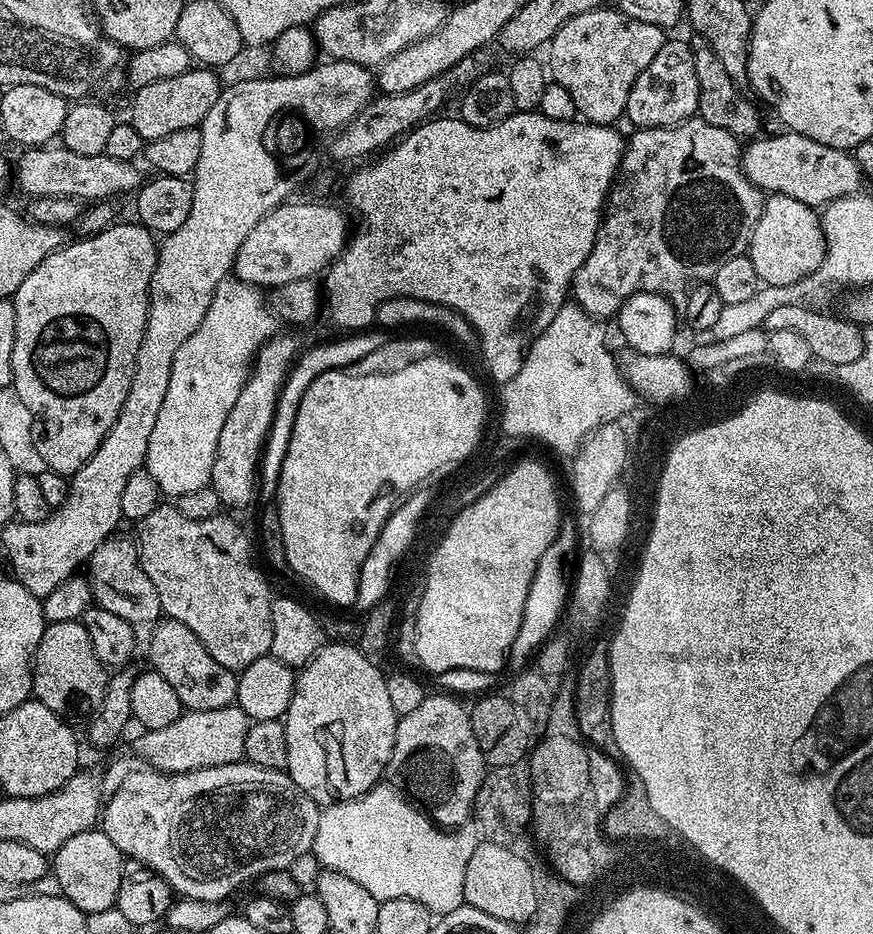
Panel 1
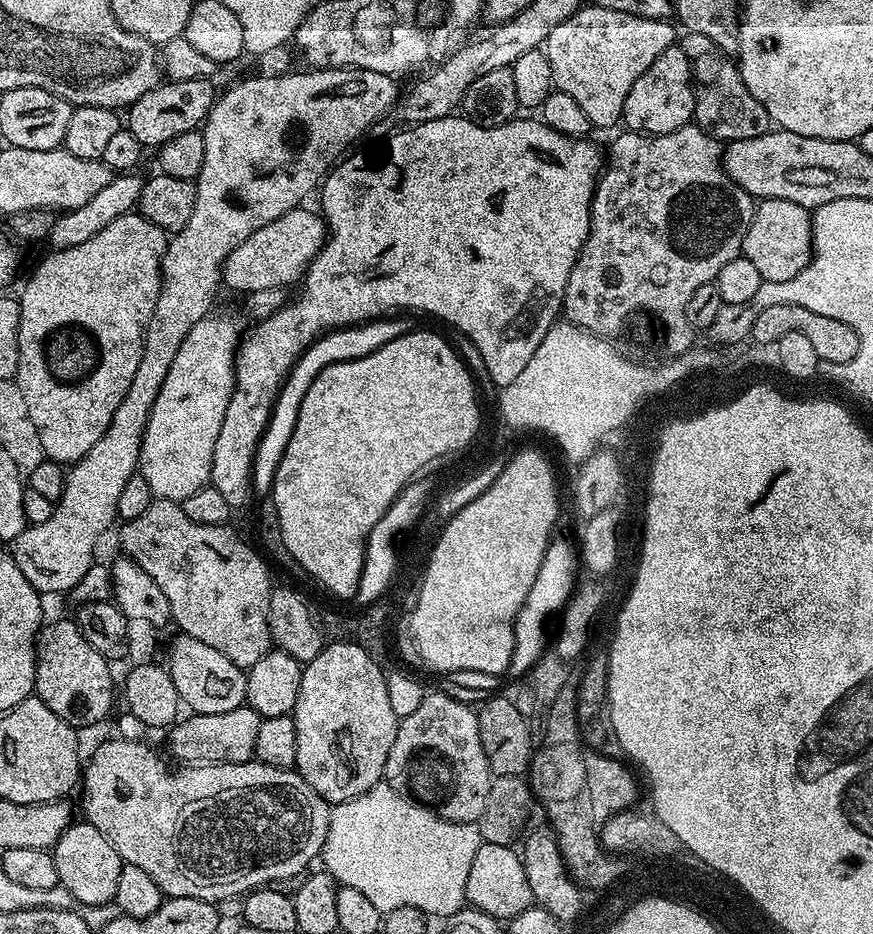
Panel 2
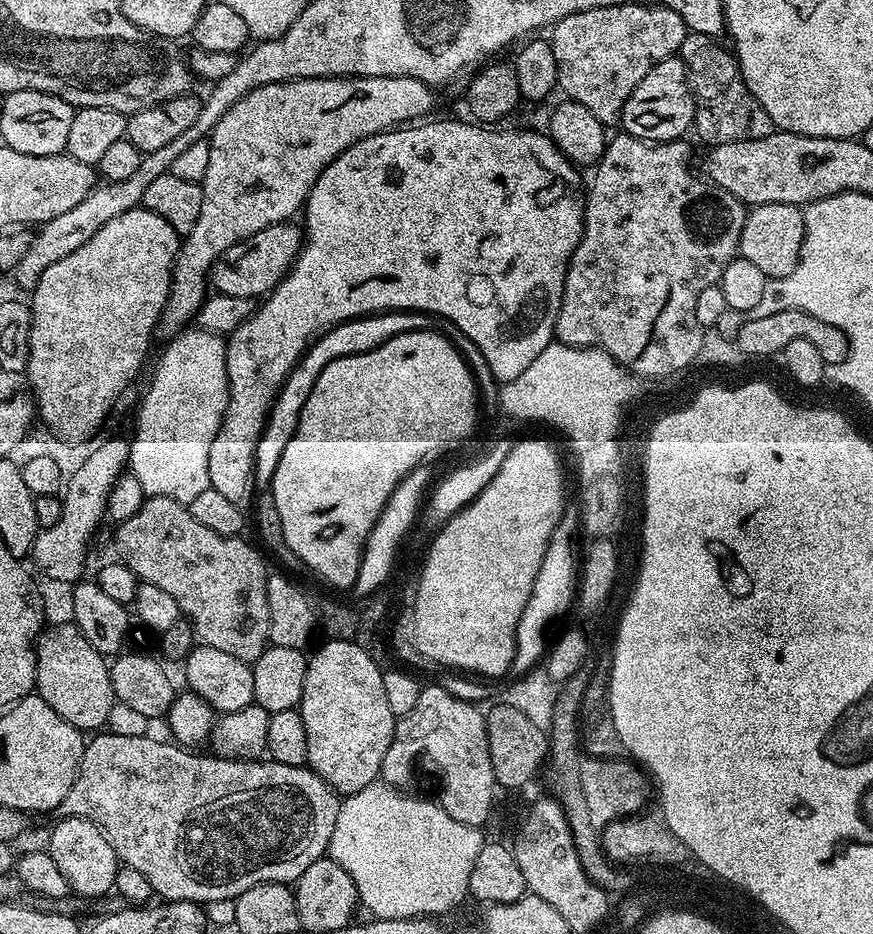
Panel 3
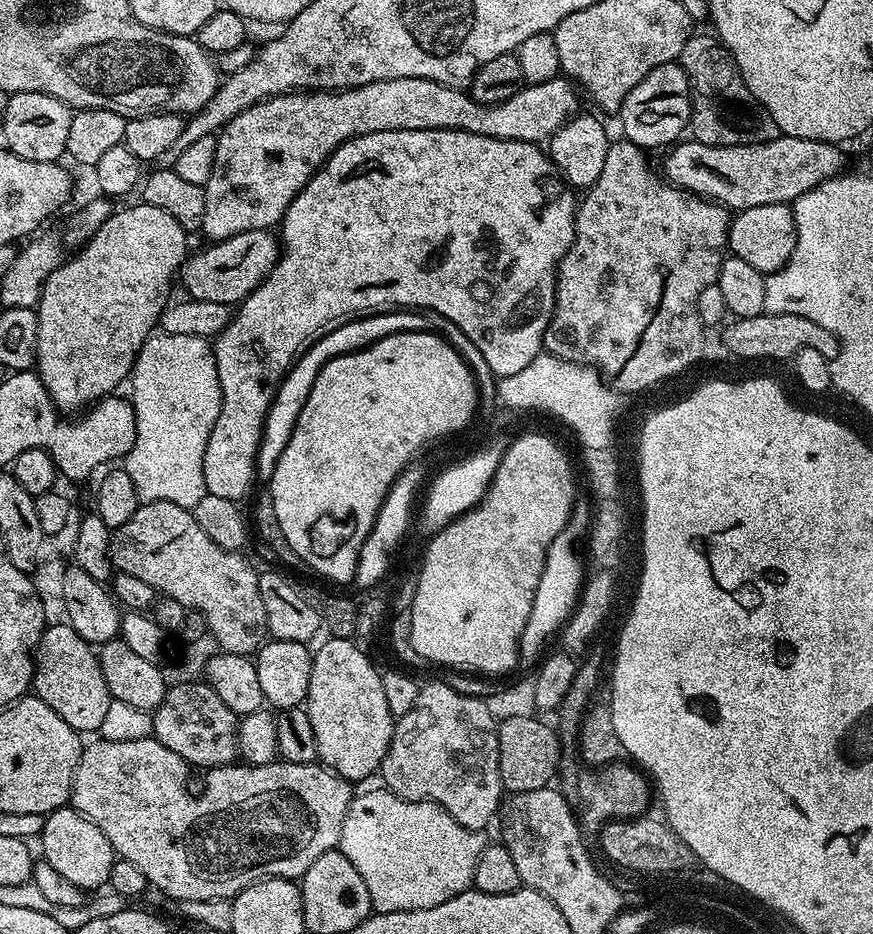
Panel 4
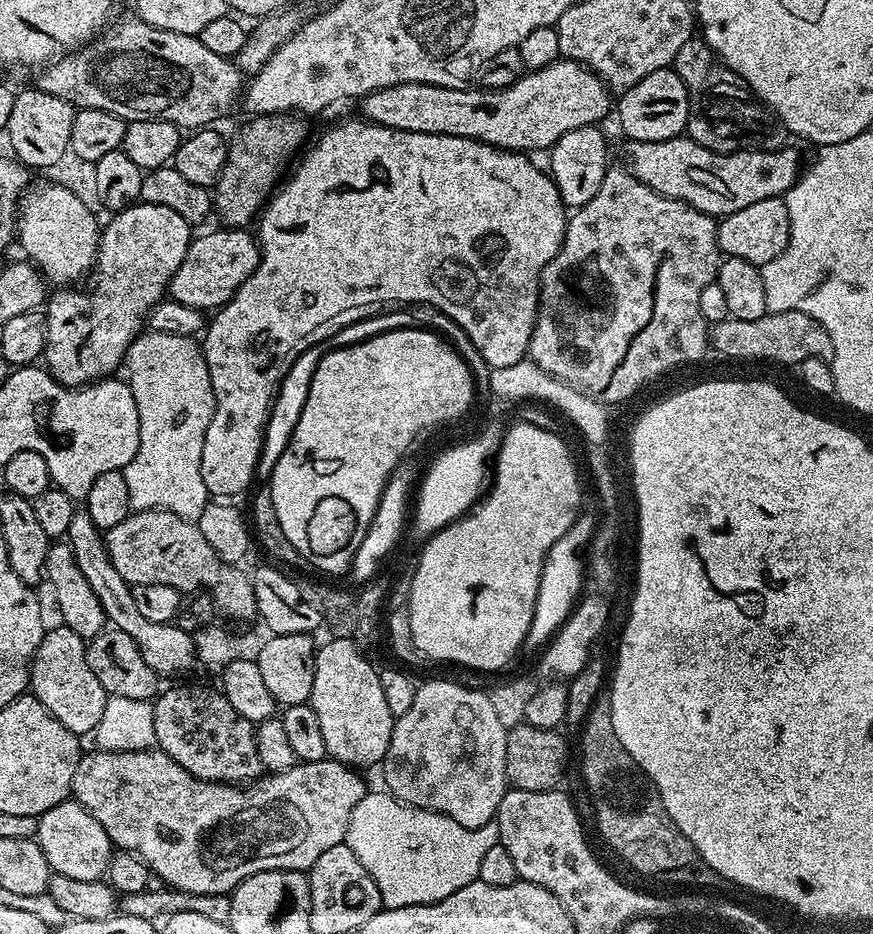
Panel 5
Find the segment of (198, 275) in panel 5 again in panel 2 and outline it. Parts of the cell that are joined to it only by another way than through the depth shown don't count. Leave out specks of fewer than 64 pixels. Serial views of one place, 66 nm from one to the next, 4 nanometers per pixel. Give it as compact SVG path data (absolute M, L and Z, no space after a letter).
M301 206L282 214L282 218L274 218L274 222L266 222L262 230L254 230L238 250L234 250L224 259L222 284L225 289L233 288L239 294L247 294L254 290L266 290L269 286L288 288L295 285L308 270L309 262L320 253L326 239L326 225L319 211L311 212L308 206Z

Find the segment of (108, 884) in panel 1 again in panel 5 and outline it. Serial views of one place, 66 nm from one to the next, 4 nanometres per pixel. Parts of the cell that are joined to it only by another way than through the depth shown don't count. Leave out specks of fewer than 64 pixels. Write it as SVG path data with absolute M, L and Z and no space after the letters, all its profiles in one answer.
M71 798L63 800L58 806L50 806L39 816L37 832L34 837L40 845L42 854L53 872L66 874L66 878L78 878L82 882L104 880L114 845L106 830L83 806Z

